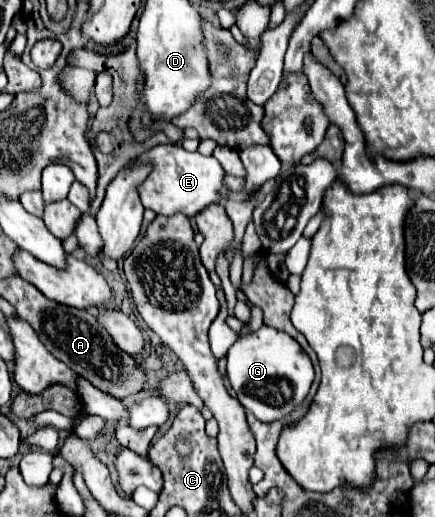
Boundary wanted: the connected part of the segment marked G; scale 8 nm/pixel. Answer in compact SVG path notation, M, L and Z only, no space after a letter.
M262 325L256 333L242 335L228 349L226 357L228 357L228 373L226 375L238 395L238 401L244 405L244 409L252 411L256 415L256 419L262 423L274 423L274 421L280 421L286 415L290 415L298 405L302 405L302 401L306 399L310 385L314 381L314 367L310 363L310 357L302 351L302 347L284 331L278 331L278 329L272 329L266 325Z

